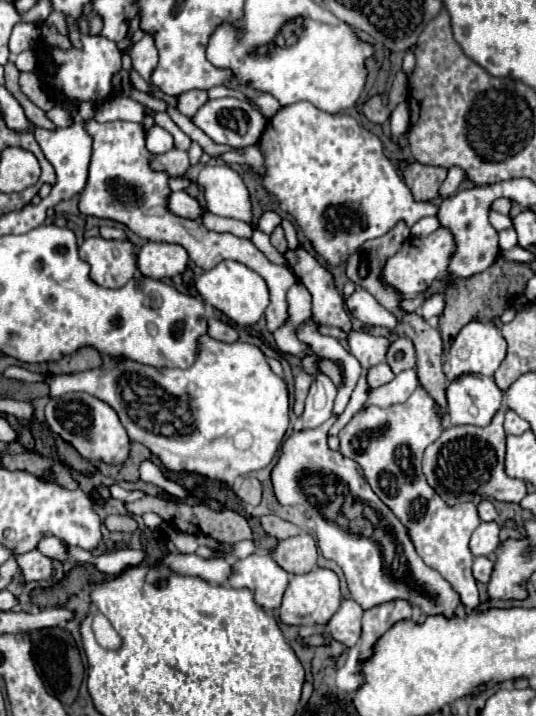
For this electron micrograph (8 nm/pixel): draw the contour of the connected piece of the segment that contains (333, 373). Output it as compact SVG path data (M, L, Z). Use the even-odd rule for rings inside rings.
M322 358L318 366L320 366L320 370L322 370L324 374L328 374L328 376L332 378L332 382L334 382L336 386L340 384L340 380L342 380L342 378L340 378L340 368L338 368L332 360L324 360L324 358Z

